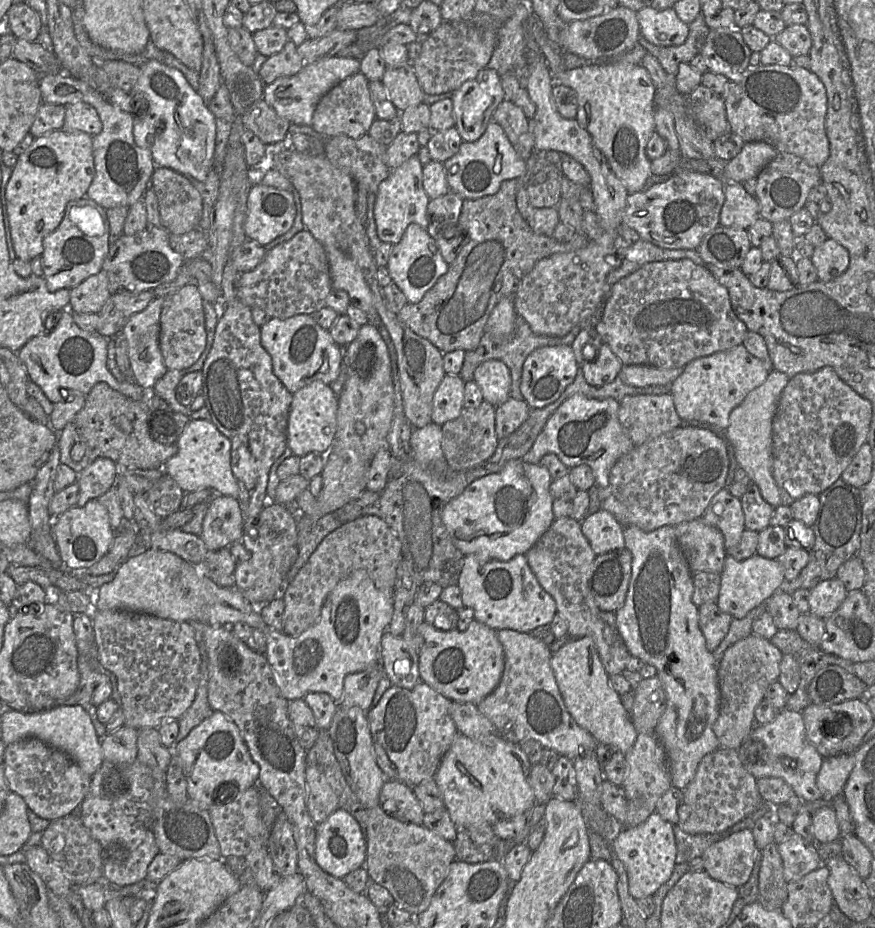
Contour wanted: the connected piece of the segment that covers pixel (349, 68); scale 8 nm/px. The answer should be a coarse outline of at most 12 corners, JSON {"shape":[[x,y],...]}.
{"shape":[[338,55],[265,85],[263,99],[289,122],[311,126],[320,99],[360,72]]}

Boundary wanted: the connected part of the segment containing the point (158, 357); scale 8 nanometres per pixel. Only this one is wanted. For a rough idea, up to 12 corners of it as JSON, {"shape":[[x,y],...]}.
{"shape":[[164,297],[121,329],[132,380],[151,391],[168,370],[159,346]]}

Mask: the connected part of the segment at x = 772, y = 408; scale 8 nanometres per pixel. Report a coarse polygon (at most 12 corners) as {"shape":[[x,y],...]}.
{"shape":[[771,370],[731,411],[738,466],[774,508],[772,423],[789,379]]}

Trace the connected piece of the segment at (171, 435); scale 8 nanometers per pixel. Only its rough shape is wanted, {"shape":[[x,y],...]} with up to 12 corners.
{"shape":[[149,408],[151,437],[177,443],[190,417],[174,410]]}

